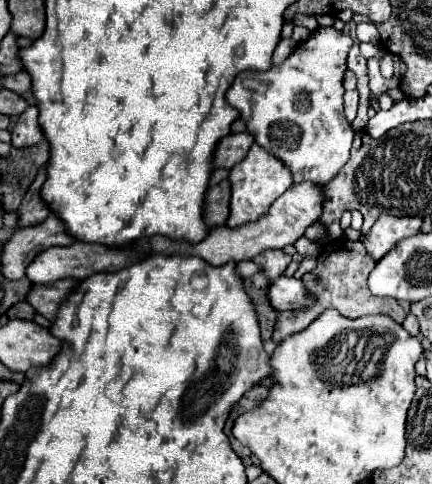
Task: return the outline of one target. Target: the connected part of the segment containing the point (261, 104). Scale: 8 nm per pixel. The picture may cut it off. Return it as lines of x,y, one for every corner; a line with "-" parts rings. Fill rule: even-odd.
318,27
306,41
296,47
296,51
284,63
274,65
268,71
242,71
226,95
228,103
240,111
240,117
246,121
246,127
254,135
256,143
286,163
286,167
292,171
294,183
312,181
326,185
330,179
334,179
350,155
354,131
344,117
342,99
342,79
346,73
346,57
350,47
352,39
346,31
336,31
334,27

